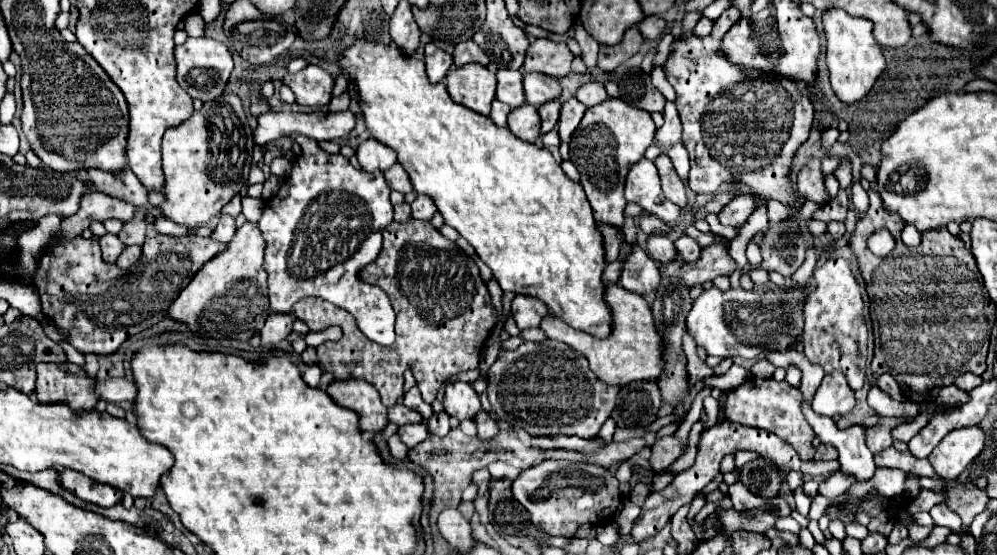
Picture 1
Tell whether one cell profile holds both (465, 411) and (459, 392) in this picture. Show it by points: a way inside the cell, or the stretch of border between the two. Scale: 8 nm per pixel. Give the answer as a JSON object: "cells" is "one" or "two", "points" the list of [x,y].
{"cells":"one","points":[[462,408]]}

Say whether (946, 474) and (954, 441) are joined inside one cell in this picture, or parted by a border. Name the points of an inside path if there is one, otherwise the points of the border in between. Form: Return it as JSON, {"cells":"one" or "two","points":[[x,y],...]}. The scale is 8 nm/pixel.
{"cells":"one","points":[[959,446]]}

